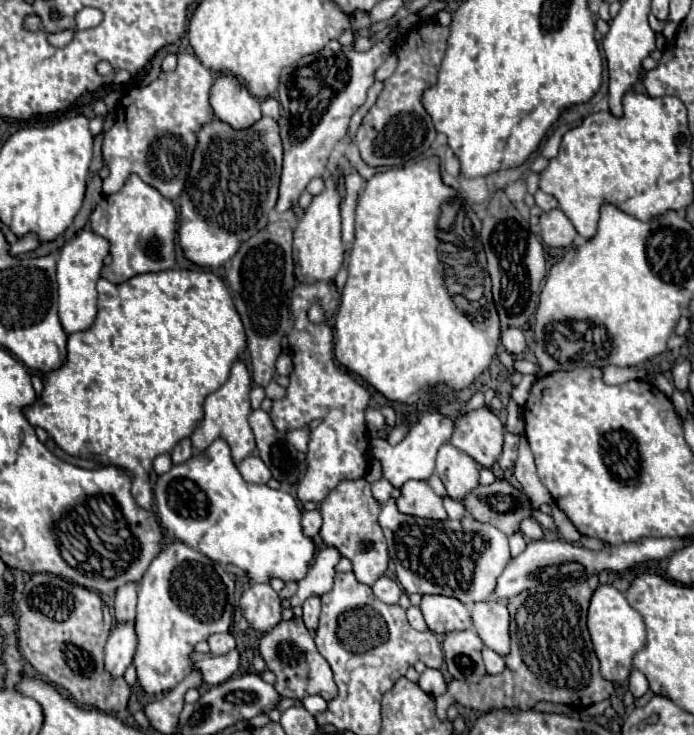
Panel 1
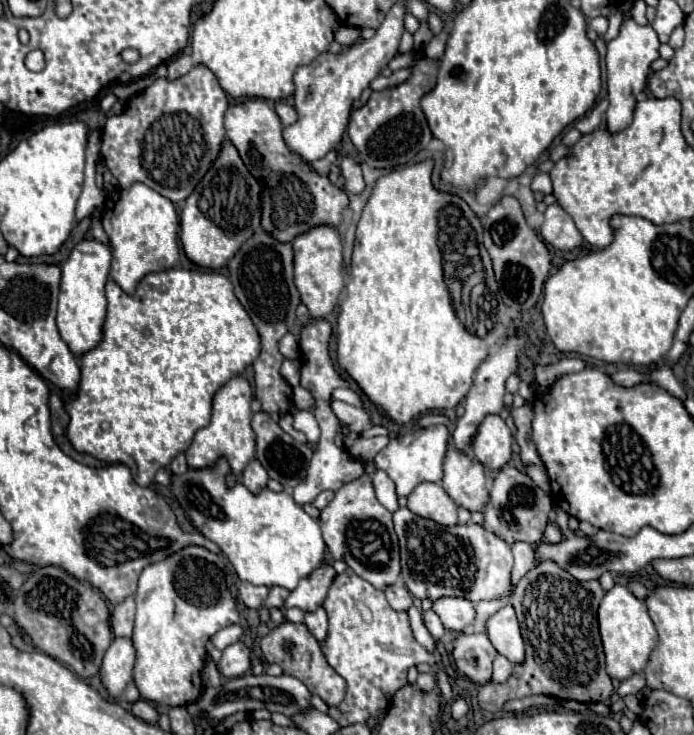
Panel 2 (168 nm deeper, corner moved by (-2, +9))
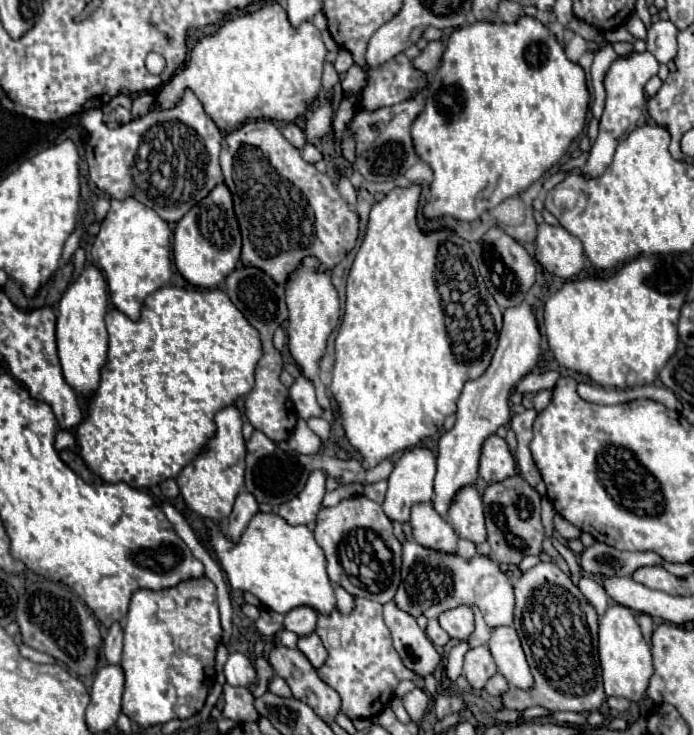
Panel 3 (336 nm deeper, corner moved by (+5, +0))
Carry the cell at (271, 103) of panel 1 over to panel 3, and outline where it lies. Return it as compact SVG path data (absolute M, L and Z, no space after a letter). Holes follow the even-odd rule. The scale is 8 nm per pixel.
M288 123L284 129L282 129L282 135L296 147L296 149L302 149L306 143L304 143L304 135L302 135L302 129L296 125L296 123Z

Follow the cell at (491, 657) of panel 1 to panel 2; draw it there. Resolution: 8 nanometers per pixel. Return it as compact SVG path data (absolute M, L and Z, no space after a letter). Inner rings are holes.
M497 656L495 662L493 662L493 676L491 676L491 682L499 682L499 684L503 684L503 682L509 680L511 672L513 672L513 664L511 664L507 658Z

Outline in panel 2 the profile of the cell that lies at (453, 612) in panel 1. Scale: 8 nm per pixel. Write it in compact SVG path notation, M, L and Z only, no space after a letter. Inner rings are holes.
M441 598L433 604L433 610L439 614L447 630L463 632L475 620L475 606L467 598Z

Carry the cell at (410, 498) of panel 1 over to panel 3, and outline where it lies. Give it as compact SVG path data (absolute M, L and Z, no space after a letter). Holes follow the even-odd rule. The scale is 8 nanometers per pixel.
M418 503L412 507L410 515L412 535L424 547L434 547L436 551L454 551L458 535L450 523L434 511L432 503Z

